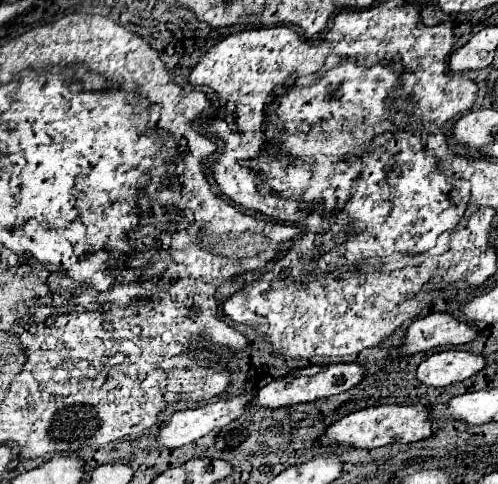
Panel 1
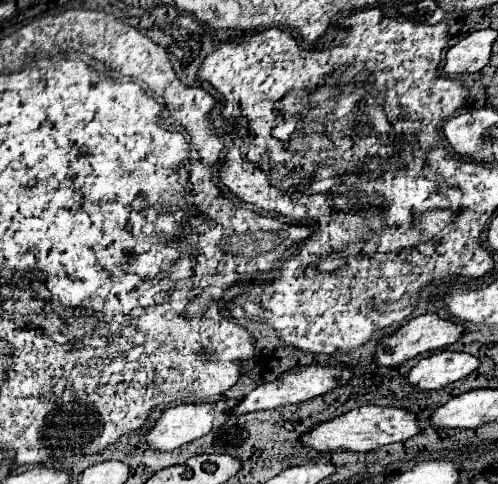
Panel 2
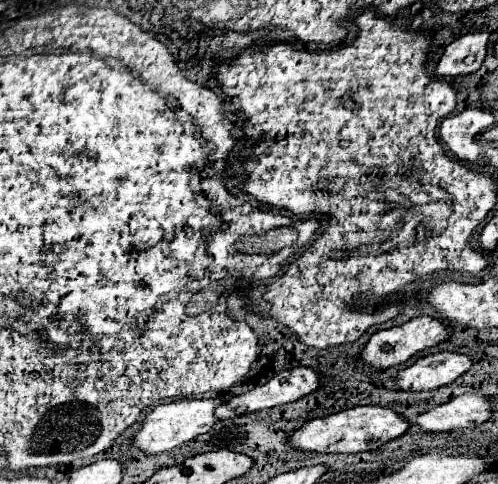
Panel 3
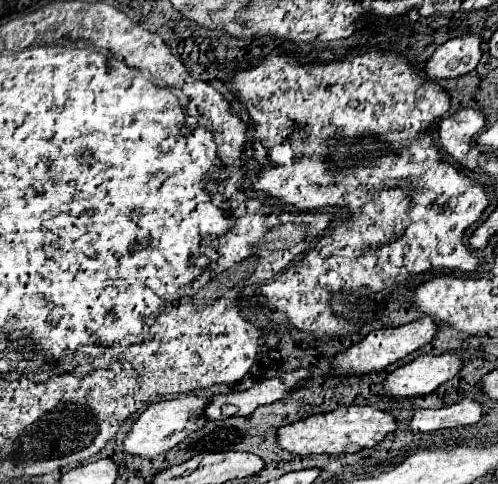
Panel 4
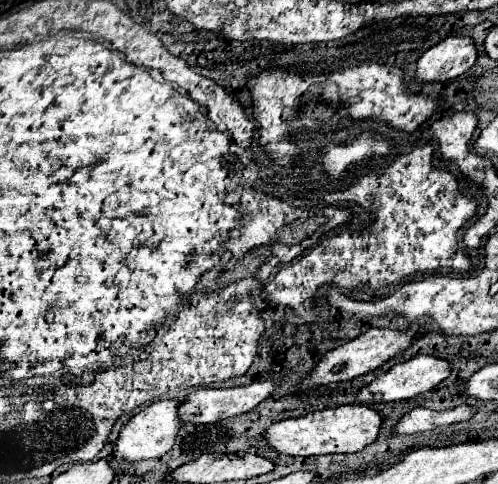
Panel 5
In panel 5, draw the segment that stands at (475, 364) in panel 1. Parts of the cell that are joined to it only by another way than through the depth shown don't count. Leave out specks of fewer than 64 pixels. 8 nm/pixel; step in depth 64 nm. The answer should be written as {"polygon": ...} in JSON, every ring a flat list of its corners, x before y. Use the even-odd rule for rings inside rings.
{"polygon":[[418,354,402,364,396,364,392,366,386,374,382,374,380,378,376,378,372,384,364,386,360,392,358,392,358,398,364,402,364,404,370,404,370,402,394,402,394,400,410,400,422,392,428,392,432,390,434,386,438,386,442,380,446,380,450,376,450,362,448,360,442,360,442,358,436,358,436,356,424,356,424,354]]}

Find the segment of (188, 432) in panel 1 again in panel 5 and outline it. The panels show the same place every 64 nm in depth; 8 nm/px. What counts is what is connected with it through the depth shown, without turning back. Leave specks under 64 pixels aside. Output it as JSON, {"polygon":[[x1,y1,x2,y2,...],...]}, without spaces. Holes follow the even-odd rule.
{"polygon":[[160,400,160,402,154,402,150,406,146,406,140,414,132,416,128,420,128,424,124,424,122,432,120,432,120,438,116,442,116,452,128,460,128,462,136,462,136,460,146,460,146,458,160,458,164,456,176,436,178,436,178,430,182,428,182,420,178,418,178,406,182,404,184,400]]}

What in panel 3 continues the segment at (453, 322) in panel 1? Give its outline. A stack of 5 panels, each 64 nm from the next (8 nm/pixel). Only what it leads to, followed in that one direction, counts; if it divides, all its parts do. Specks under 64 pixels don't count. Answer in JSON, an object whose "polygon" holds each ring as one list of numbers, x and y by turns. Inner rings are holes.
{"polygon":[[418,316,418,318,408,320,402,326,394,326,390,330,380,330,380,332,372,334,370,342,362,350,362,360,376,366,376,368,398,366,398,364,406,362,408,358,412,358,414,354,418,354,418,352,422,352,426,348,438,346,440,342,448,340,450,336,452,336,452,330,444,322,440,322,440,320,432,318,432,316]]}

